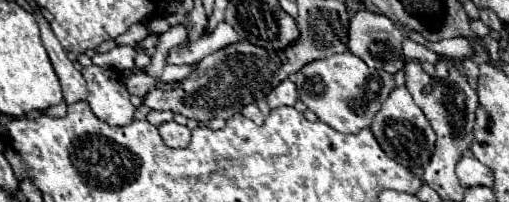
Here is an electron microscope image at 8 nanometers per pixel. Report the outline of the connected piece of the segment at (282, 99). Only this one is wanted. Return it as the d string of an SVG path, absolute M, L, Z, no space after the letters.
M287 78L283 80L277 88L273 88L267 96L267 102L271 108L279 108L279 106L293 106L297 102L297 88L295 84Z

